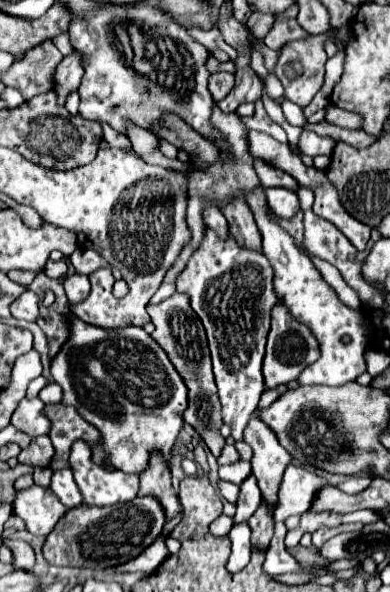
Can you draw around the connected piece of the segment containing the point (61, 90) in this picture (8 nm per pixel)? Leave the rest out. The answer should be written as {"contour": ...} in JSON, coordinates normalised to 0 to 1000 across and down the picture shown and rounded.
{"contour":[[[195,88],[169,95],[149,108],[144,128],[138,128],[138,155],[149,162],[149,176],[154,179],[169,176],[174,159],[200,152],[210,128],[215,128],[215,115],[205,115],[205,95],[195,95]]]}

